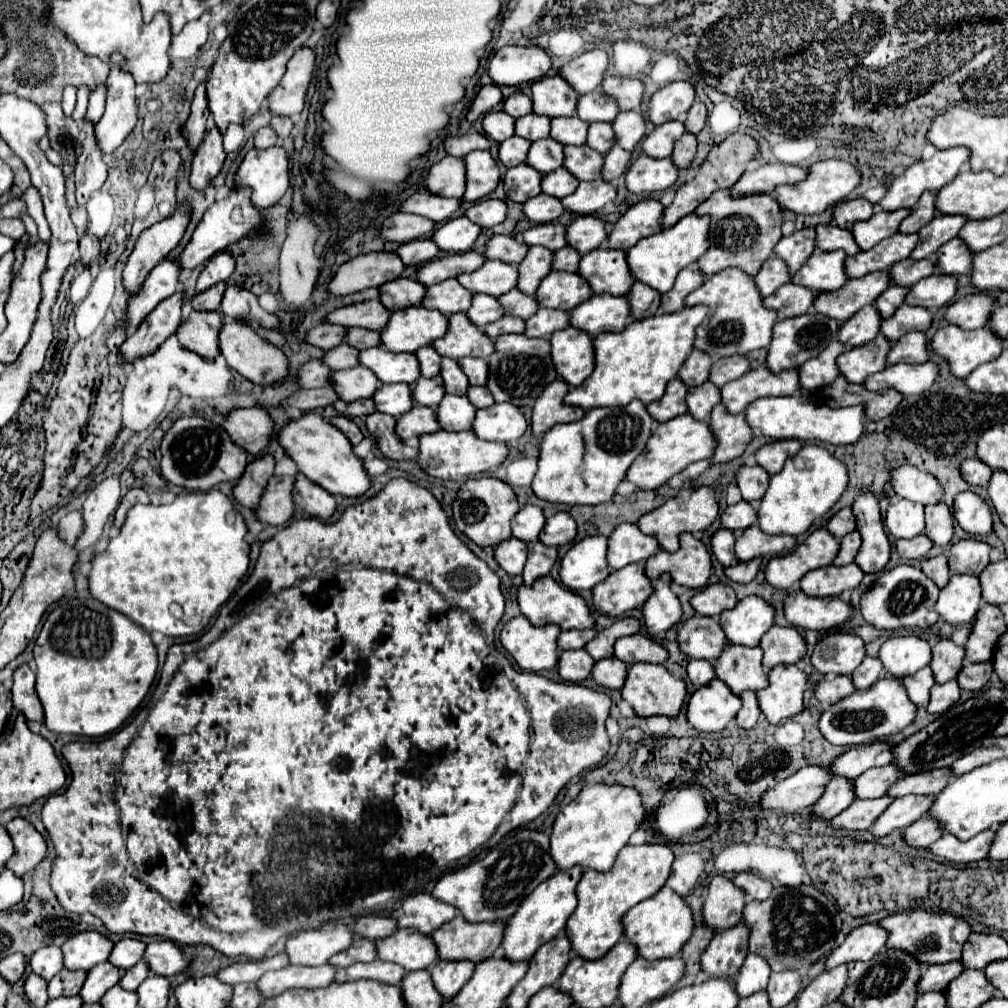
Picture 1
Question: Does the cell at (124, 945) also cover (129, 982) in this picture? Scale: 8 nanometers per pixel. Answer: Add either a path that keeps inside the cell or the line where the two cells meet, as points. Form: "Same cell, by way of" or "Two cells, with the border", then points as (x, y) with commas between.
Two cells, with the border (122, 973), (126, 972), (130, 967), (133, 967), (134, 965), (136, 965), (136, 963), (138, 963), (138, 961), (142, 960)

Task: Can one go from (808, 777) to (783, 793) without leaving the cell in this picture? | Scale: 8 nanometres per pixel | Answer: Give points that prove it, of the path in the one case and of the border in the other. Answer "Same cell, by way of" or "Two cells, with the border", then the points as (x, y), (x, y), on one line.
Same cell, by way of (795, 783)

